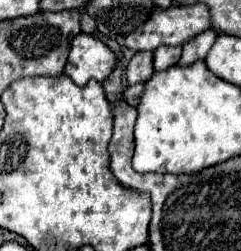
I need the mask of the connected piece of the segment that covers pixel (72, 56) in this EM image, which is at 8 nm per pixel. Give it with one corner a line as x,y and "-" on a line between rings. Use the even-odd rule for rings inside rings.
80,32
72,40
64,74
68,74
78,86
84,86
90,78
102,82
110,74
114,64
116,56
104,42
100,42
92,34

